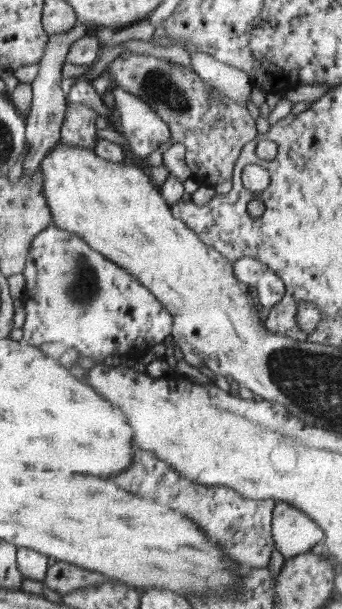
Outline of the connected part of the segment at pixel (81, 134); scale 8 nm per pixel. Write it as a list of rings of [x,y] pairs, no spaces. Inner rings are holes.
[[[69,103],[61,128],[60,141],[69,144],[69,147],[94,149],[98,137],[95,128],[98,115],[93,107],[87,107],[83,103]]]

